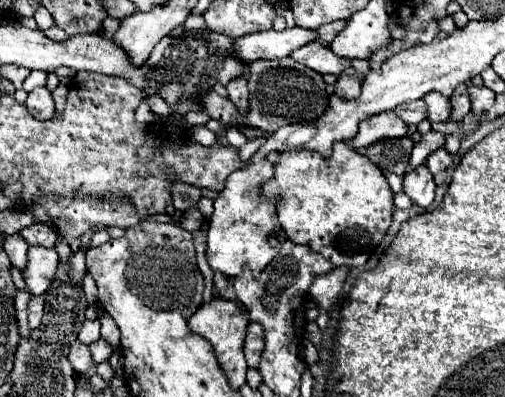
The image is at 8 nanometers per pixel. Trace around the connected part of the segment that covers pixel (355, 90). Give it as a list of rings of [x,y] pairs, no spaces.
[[[339,74],[335,82],[335,94],[341,98],[355,98],[361,92],[361,78],[357,74]]]

